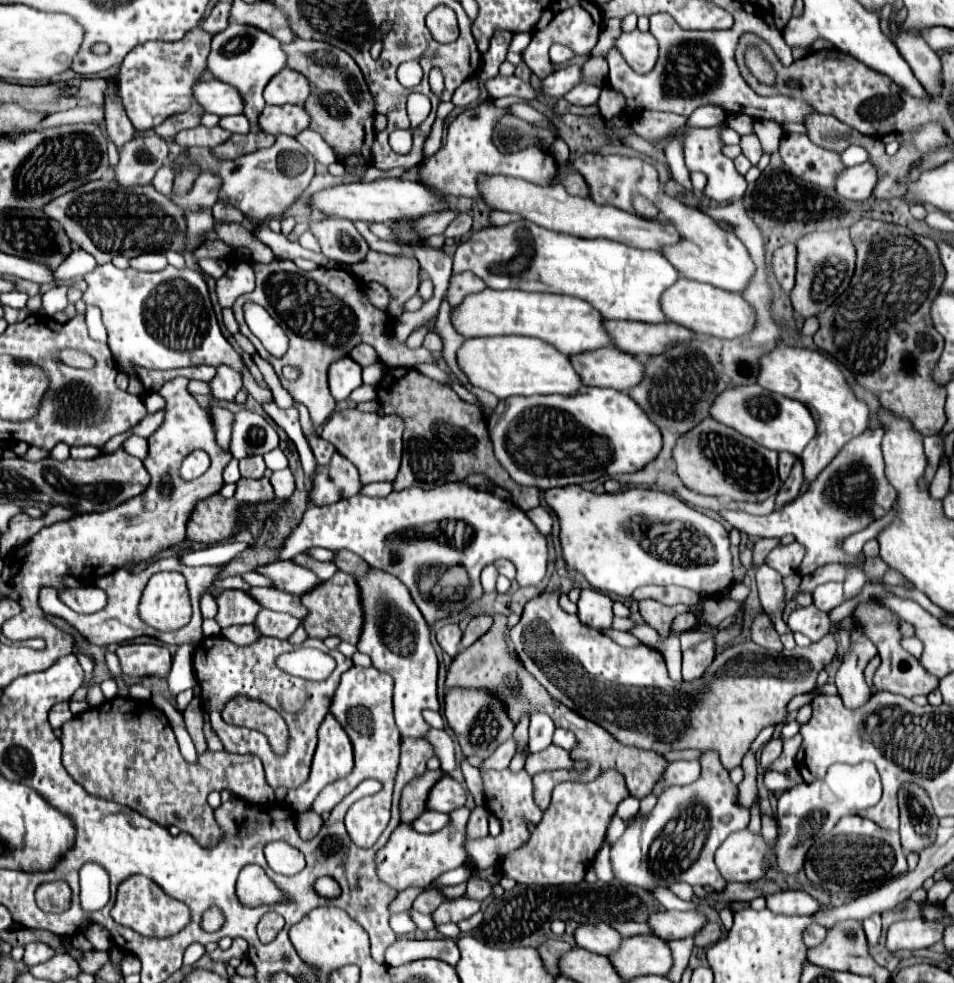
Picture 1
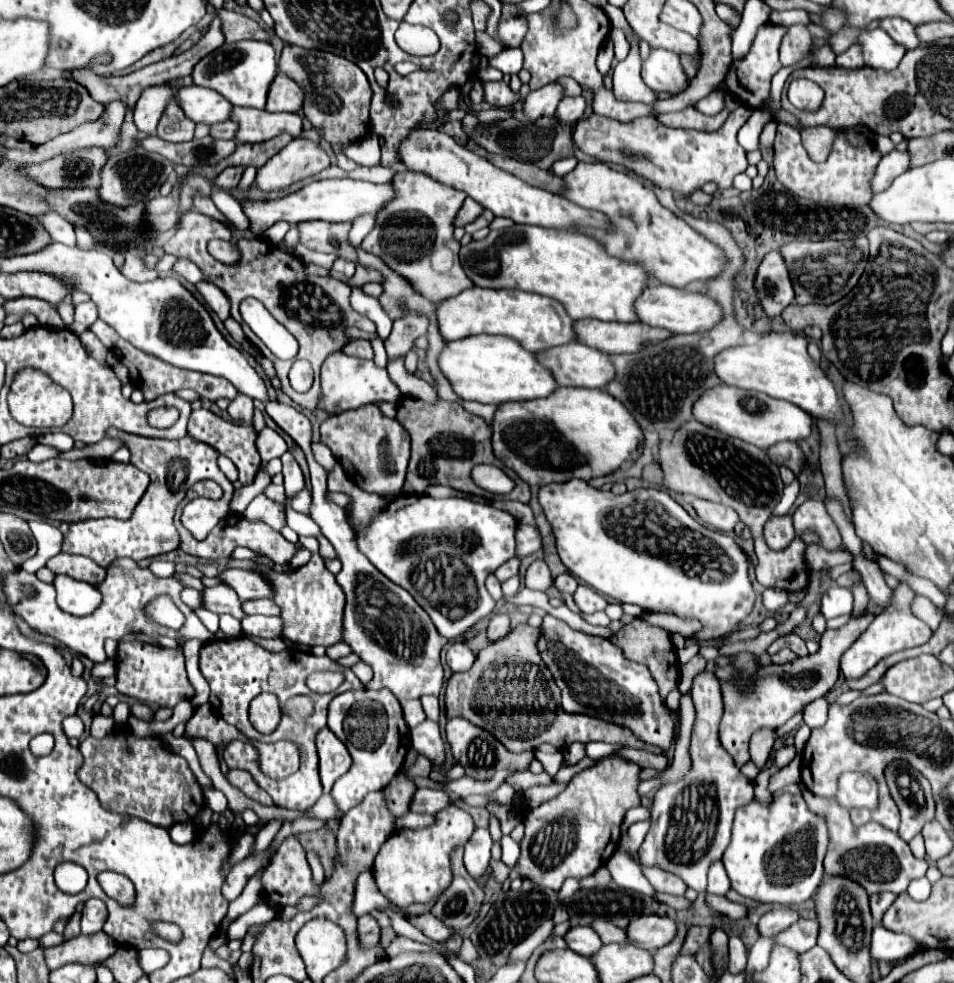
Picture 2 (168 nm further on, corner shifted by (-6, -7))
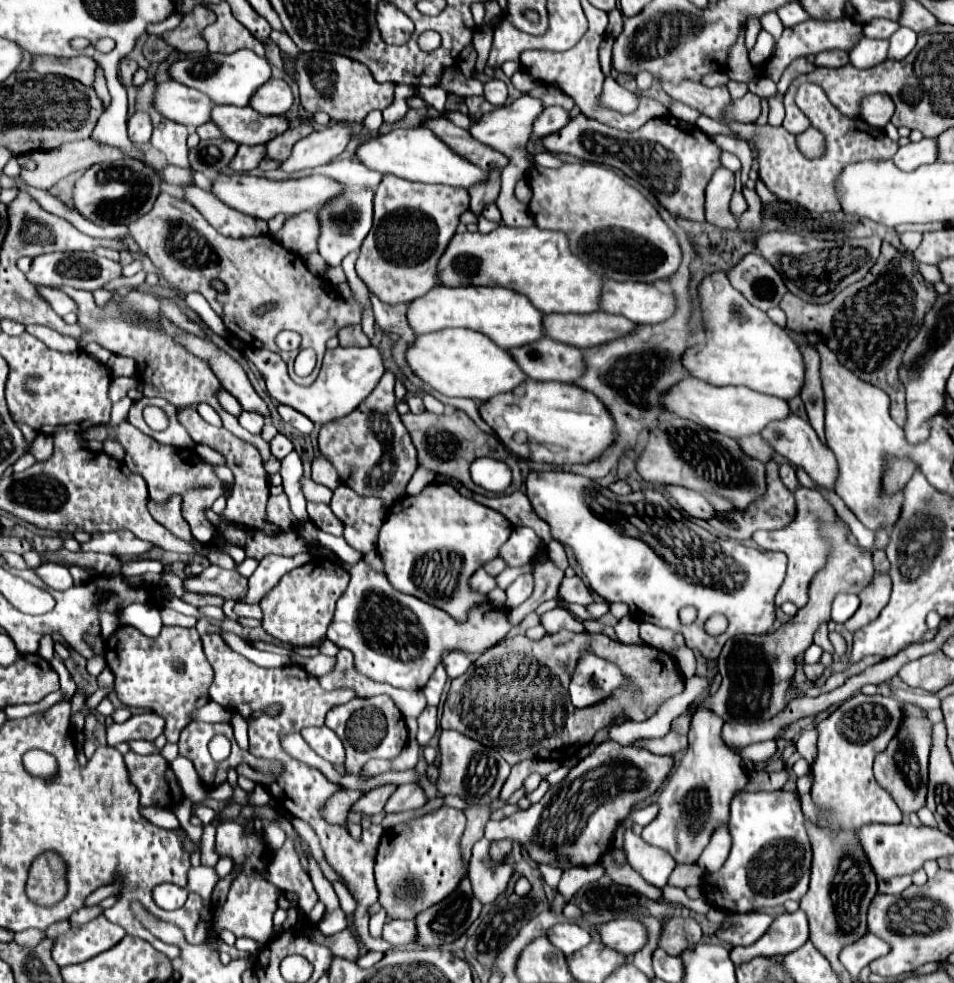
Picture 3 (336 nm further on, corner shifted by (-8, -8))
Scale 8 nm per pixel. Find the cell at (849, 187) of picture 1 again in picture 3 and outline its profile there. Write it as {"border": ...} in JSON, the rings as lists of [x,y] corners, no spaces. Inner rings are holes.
{"border":[[[923,138],[917,144],[909,142],[907,146],[901,146],[897,154],[893,156],[893,164],[907,172],[919,168],[921,164],[929,164],[935,160],[937,160],[937,146],[933,138]]]}

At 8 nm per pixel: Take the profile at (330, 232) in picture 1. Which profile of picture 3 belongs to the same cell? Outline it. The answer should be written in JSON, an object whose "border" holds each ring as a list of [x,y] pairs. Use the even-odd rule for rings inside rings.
{"border":[[[301,212],[301,216],[287,218],[283,230],[275,236],[279,244],[297,252],[299,256],[317,252],[317,240],[321,234],[321,220],[315,212]]]}

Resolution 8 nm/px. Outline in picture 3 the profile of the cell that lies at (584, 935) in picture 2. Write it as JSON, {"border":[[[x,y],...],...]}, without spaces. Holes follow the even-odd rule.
{"border":[[[561,922],[561,924],[553,926],[553,928],[549,930],[549,936],[547,936],[547,938],[549,938],[551,944],[557,946],[565,956],[575,954],[577,950],[585,948],[585,946],[591,942],[591,934],[589,934],[583,926],[579,926],[579,924],[575,924],[575,922]]]}

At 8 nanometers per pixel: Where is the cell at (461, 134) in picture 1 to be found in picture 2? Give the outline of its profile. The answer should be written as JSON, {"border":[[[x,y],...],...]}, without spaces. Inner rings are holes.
{"border":[[[397,171],[391,179],[395,187],[395,201],[387,203],[375,217],[375,227],[363,239],[361,247],[367,253],[377,255],[411,283],[411,287],[435,303],[459,295],[459,291],[473,287],[459,263],[459,241],[453,237],[453,221],[465,201],[465,193],[443,183],[437,183],[425,175],[411,171]]]}

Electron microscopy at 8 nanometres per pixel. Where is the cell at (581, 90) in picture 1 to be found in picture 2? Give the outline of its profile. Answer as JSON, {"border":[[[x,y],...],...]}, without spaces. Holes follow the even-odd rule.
{"border":[[[563,97],[555,111],[555,117],[563,119],[563,123],[575,123],[583,117],[587,101],[583,97]]]}

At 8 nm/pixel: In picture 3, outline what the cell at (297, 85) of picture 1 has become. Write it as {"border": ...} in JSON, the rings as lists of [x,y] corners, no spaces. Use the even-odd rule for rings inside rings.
{"border":[[[271,78],[269,84],[263,84],[257,90],[257,96],[253,96],[253,108],[257,112],[265,112],[265,116],[271,114],[285,114],[293,104],[293,92],[291,86],[285,80]]]}

